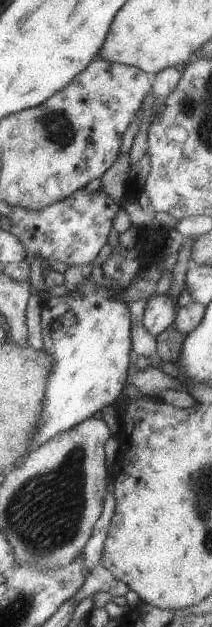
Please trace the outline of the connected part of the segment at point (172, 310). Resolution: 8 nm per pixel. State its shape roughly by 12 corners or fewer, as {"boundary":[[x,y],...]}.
{"boundary":[[149,297],[142,327],[156,337],[175,323],[176,303]]}

